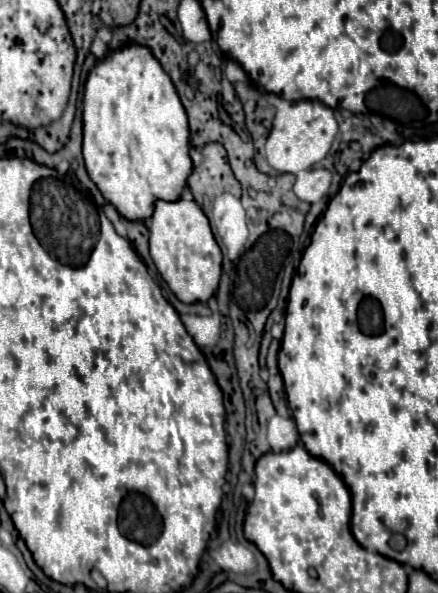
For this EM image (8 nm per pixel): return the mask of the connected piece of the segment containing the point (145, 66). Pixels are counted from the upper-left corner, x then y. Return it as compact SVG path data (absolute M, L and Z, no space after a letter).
M122 46L116 48L112 52L108 52L108 56L104 56L88 74L88 80L84 84L84 98L82 98L82 122L84 122L84 142L82 142L82 152L84 152L84 160L86 160L86 170L92 178L92 182L98 186L98 190L104 194L104 198L116 206L116 210L128 218L128 220L142 220L152 216L152 206L154 202L160 200L178 200L180 192L186 184L186 178L192 172L192 160L188 154L188 120L186 120L186 112L184 106L178 98L178 92L170 80L170 76L164 72L164 68L160 66L160 62L156 62L152 50L148 50L146 46Z

